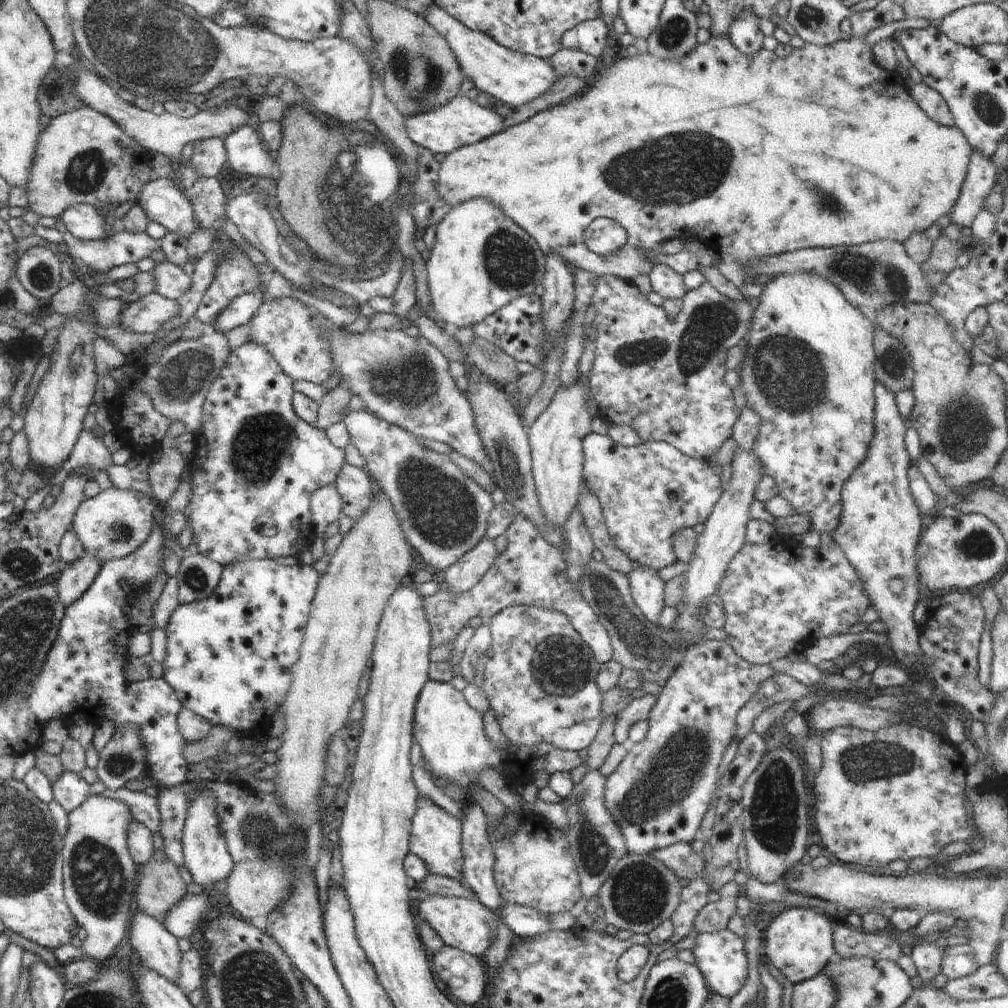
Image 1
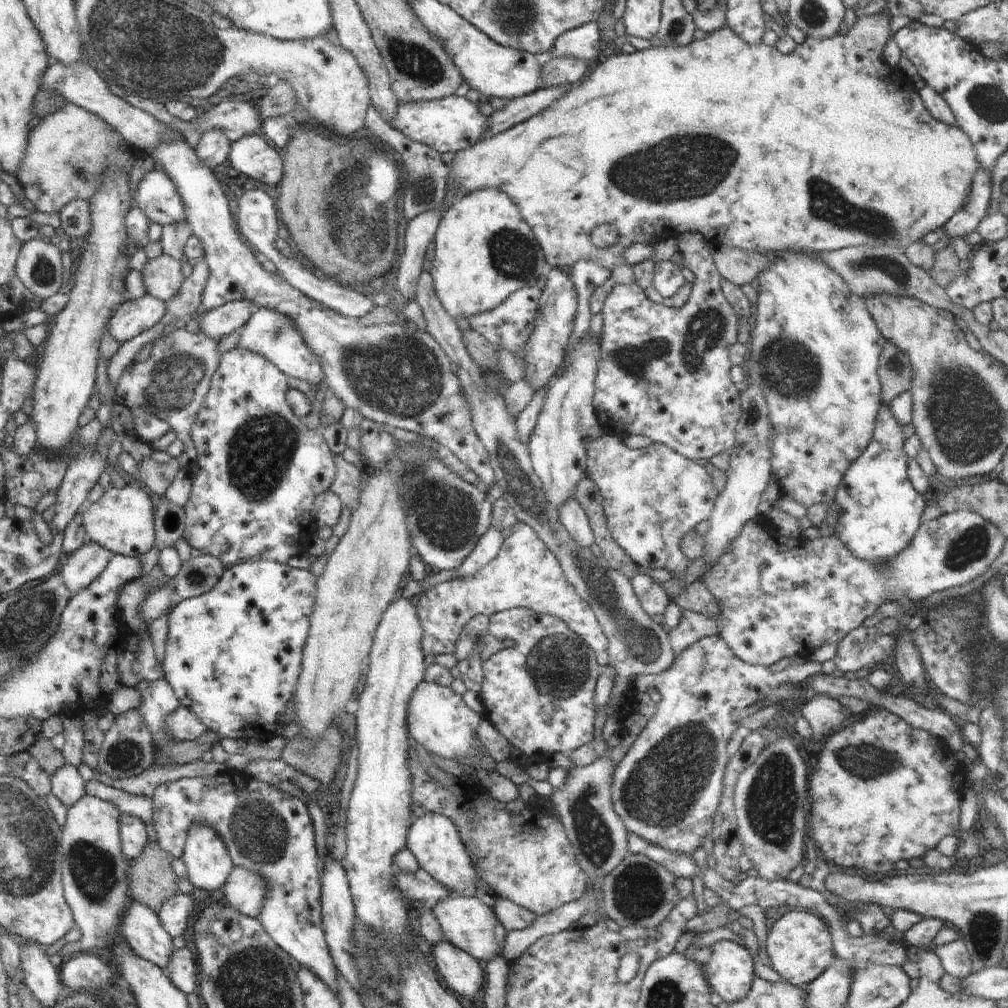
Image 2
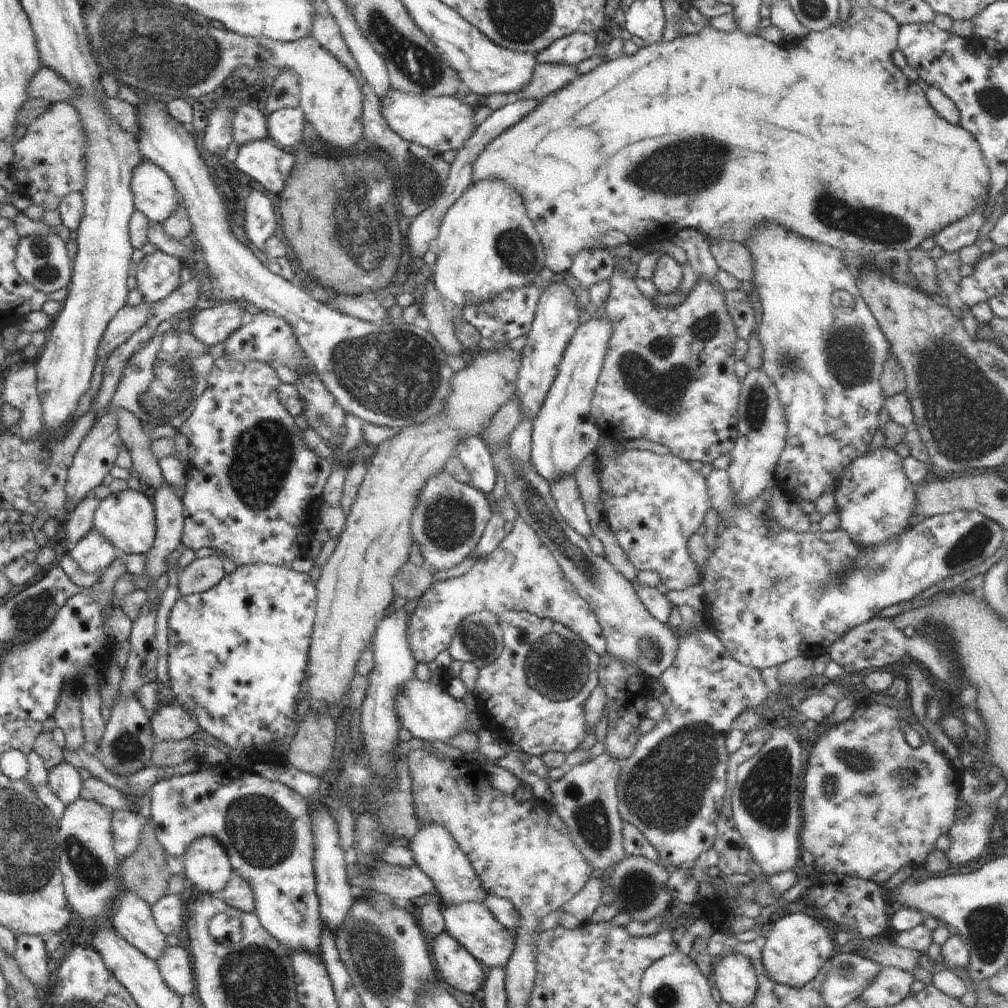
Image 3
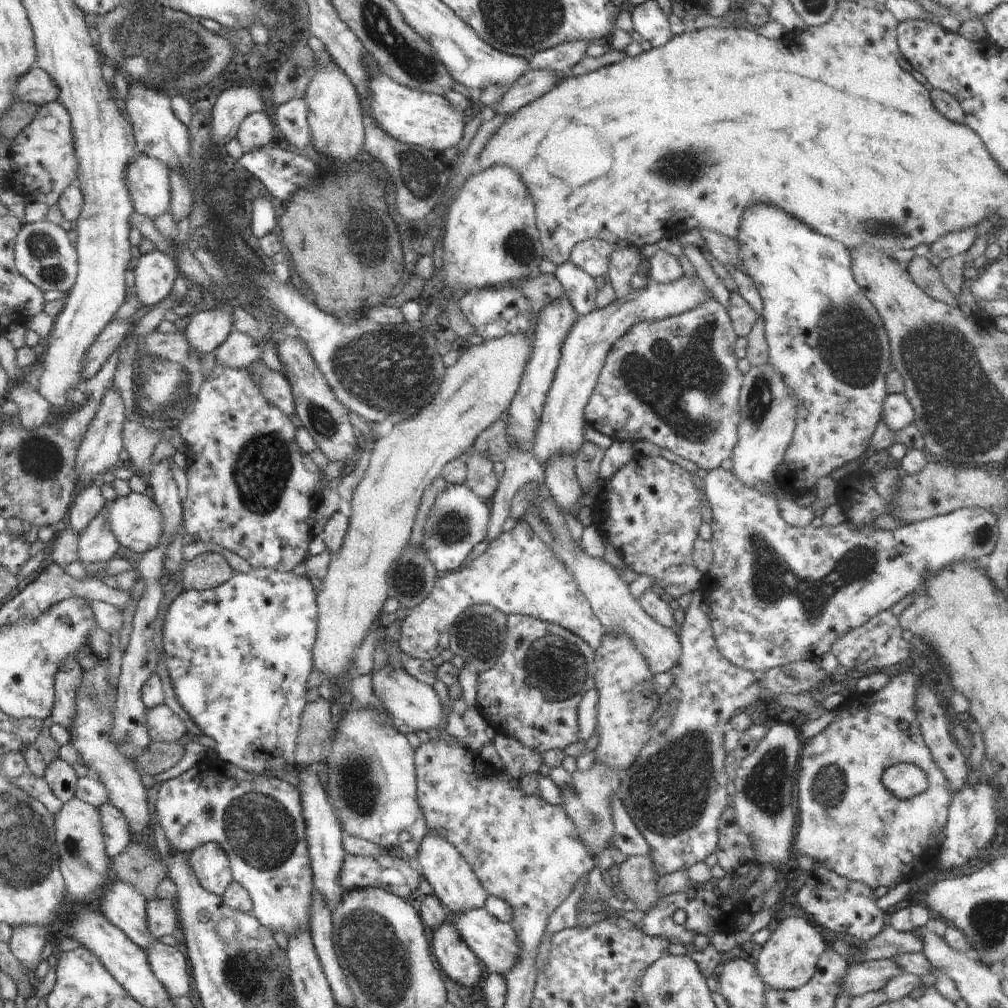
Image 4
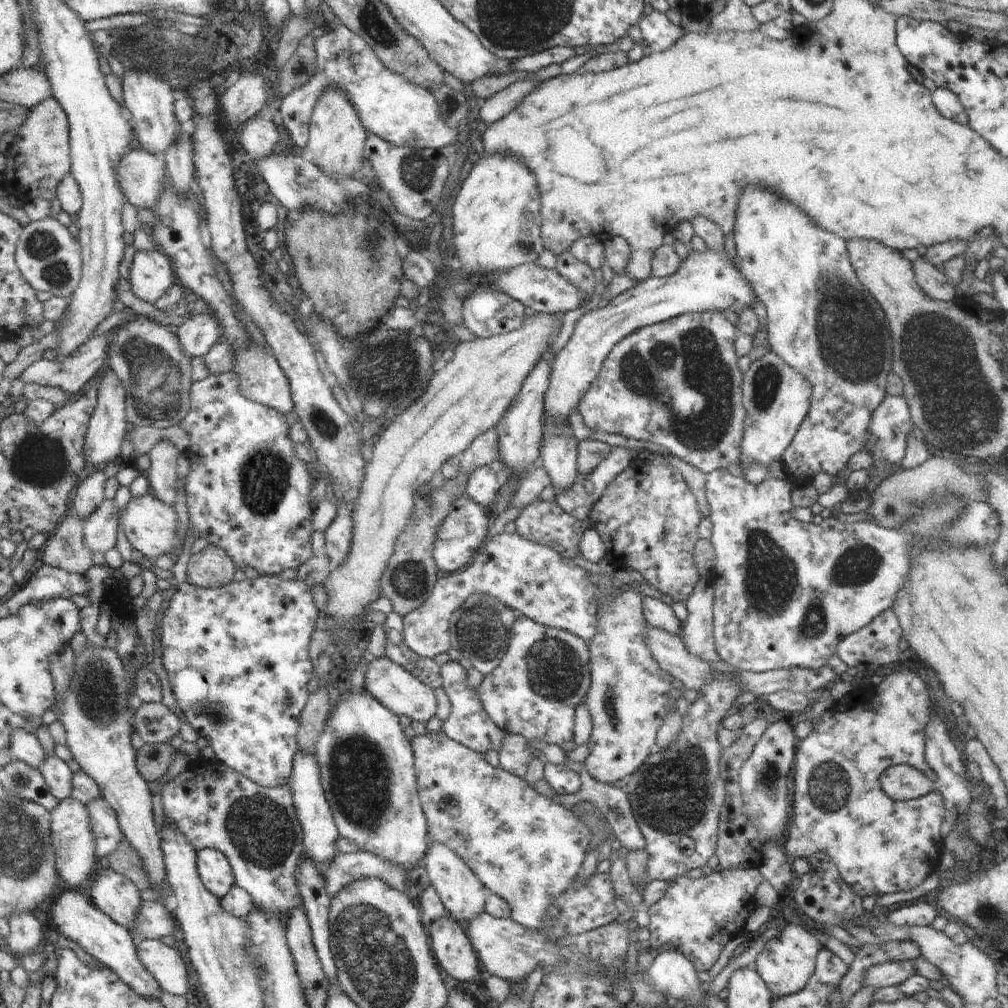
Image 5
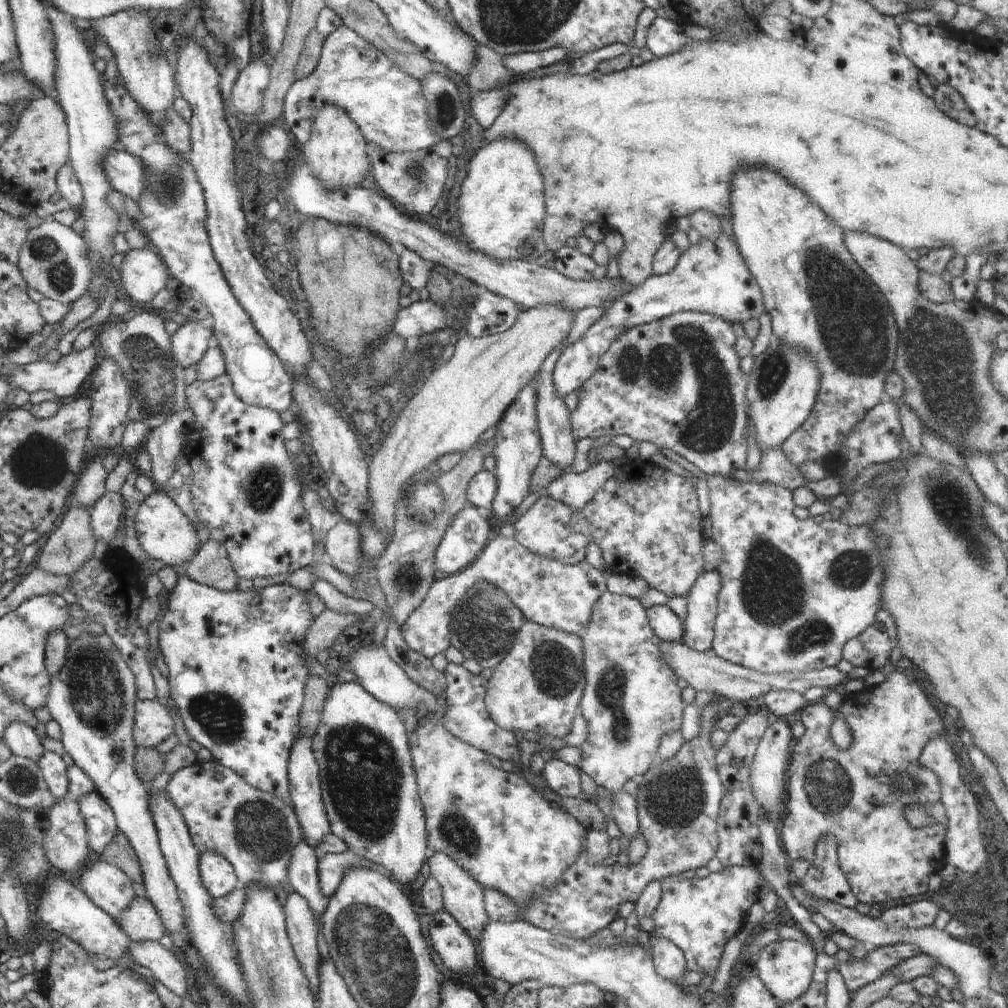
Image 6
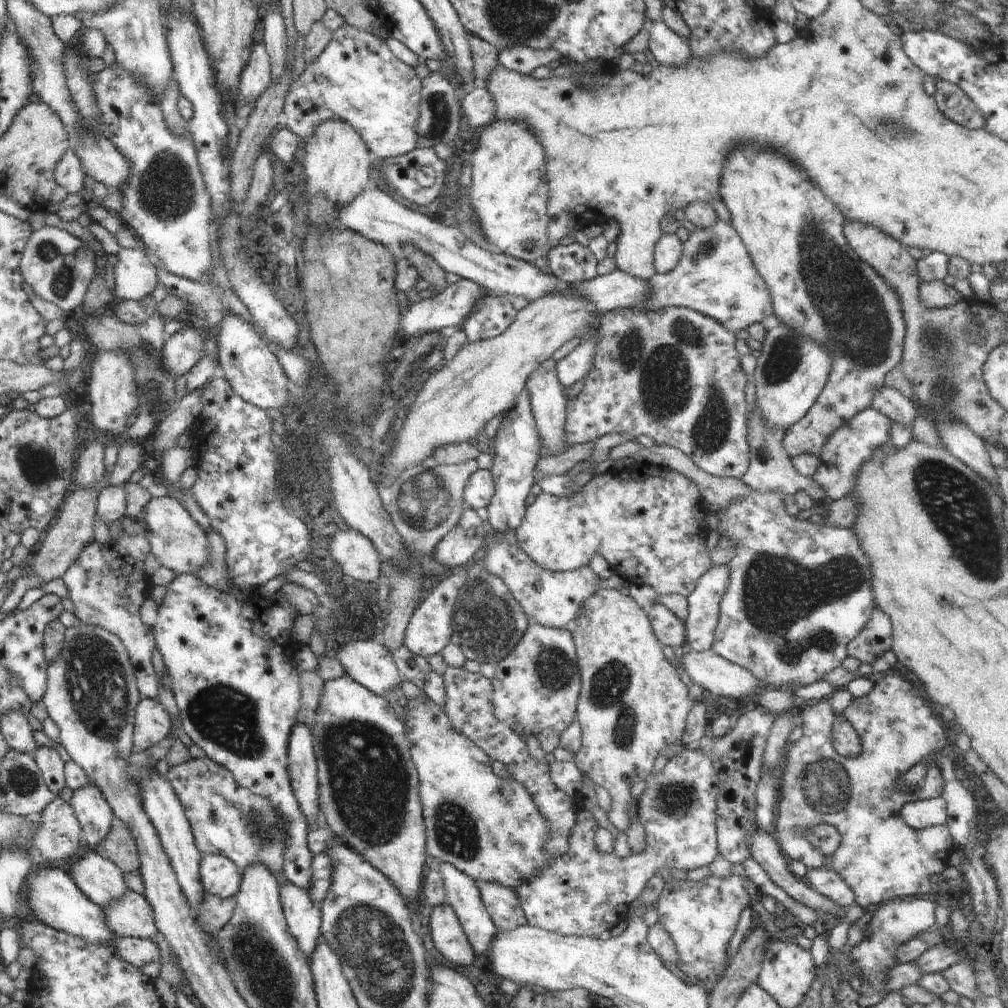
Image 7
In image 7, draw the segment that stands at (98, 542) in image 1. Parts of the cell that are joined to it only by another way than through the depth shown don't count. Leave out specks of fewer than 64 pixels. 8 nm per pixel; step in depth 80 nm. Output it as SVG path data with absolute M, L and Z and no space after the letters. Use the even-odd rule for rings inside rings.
M170 496L155 497L143 508L142 518L145 520L148 538L152 554L161 562L161 566L170 568L178 574L194 575L200 569L209 564L209 542L207 532L191 517L191 514L176 500Z

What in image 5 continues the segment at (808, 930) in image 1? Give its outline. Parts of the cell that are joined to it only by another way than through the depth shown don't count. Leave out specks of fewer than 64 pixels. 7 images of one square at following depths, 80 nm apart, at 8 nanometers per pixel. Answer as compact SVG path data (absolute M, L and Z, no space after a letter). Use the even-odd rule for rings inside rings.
M786 925L778 938L772 938L765 945L764 951L759 953L753 965L754 970L766 983L771 995L775 998L799 993L807 987L808 981L815 969L815 960L822 945L812 933L803 927Z

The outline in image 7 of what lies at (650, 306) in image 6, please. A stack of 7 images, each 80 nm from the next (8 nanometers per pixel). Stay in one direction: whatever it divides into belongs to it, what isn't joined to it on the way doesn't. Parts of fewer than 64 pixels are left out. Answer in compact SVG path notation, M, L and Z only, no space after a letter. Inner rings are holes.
M716 218L709 227L696 227L690 232L682 242L680 260L671 272L665 275L655 272L647 280L651 284L651 302L646 307L633 307L631 311L645 313L666 307L684 307L714 318L733 333L764 322L775 314L769 288L758 274L745 242L732 222ZM593 333L567 356L556 363L555 371L558 380L568 390L577 380L584 378L591 369L594 353L597 351L595 336Z

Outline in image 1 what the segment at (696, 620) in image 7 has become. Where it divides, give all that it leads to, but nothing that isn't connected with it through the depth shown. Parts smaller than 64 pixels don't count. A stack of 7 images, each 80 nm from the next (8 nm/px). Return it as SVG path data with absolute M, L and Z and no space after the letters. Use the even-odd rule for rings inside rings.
M722 640L698 642L694 648L686 650L681 663L657 696L647 720L650 729L646 738L638 744L629 743L628 754L604 784L603 803L624 836L626 854L646 856L652 850L662 850L674 842L691 844L698 838L704 815L717 791L718 766L726 748L736 737L736 716L758 692L760 684L774 674L777 672L768 665L745 662Z

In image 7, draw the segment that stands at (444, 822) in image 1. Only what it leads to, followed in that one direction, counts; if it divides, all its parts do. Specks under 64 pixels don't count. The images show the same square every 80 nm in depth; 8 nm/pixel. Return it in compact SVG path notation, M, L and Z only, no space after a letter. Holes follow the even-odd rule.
M440 861L438 868L445 884L445 893L447 896L446 903L454 909L454 912L462 925L462 930L468 937L475 956L484 959L484 963L487 963L490 945L494 935L497 933L497 928L492 922L488 911L485 909L475 880L472 880L467 874L456 870L456 868L448 863L442 863Z

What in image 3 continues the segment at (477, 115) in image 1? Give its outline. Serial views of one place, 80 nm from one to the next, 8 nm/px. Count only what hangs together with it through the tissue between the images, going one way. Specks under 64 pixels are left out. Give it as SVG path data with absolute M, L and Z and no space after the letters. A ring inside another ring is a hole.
M391 86L387 90L387 95L379 100L379 105L386 124L400 138L439 153L446 150L460 150L475 132L472 108L454 96L427 97L404 94Z

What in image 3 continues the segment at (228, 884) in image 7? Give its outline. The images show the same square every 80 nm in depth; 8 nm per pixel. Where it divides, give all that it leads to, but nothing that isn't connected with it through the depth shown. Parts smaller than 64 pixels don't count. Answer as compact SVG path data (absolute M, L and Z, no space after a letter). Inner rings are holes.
M212 836L197 839L182 855L187 882L200 894L215 895L234 874L225 848Z

